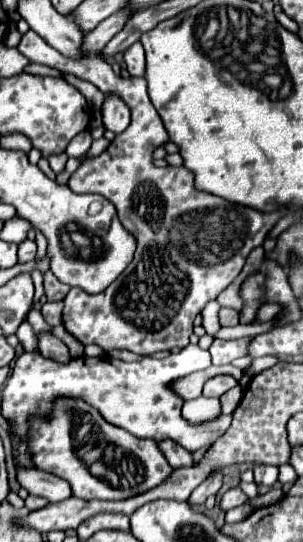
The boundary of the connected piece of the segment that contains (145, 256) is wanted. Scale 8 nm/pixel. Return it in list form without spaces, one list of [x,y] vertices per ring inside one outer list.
[[[32,29],[22,35],[22,41],[18,45],[20,53],[30,61],[30,63],[42,63],[52,69],[58,69],[62,73],[72,73],[80,79],[86,79],[94,83],[102,93],[116,95],[120,97],[132,113],[132,123],[128,131],[122,135],[116,135],[114,141],[102,151],[98,157],[86,157],[89,143],[89,131],[83,131],[72,139],[72,143],[66,147],[68,157],[80,159],[80,167],[76,173],[70,177],[68,187],[74,193],[98,193],[106,197],[110,203],[114,203],[118,211],[118,219],[122,227],[136,237],[136,251],[134,259],[130,265],[122,271],[122,275],[110,283],[102,293],[90,295],[82,289],[70,289],[66,295],[66,307],[64,307],[64,327],[70,331],[80,343],[84,345],[98,345],[104,351],[114,351],[114,349],[126,349],[136,355],[152,355],[156,351],[164,349],[182,349],[188,345],[188,339],[192,335],[192,321],[194,317],[202,311],[202,307],[218,297],[218,291],[224,291],[240,273],[244,267],[244,261],[248,253],[262,245],[270,229],[286,215],[286,207],[280,207],[272,213],[262,213],[252,207],[236,205],[230,203],[222,197],[202,193],[194,187],[194,173],[190,173],[186,167],[156,167],[152,153],[154,149],[162,147],[164,143],[170,141],[160,115],[156,113],[154,105],[150,103],[148,91],[146,91],[146,81],[144,79],[134,79],[134,77],[120,77],[112,71],[108,63],[104,63],[100,57],[90,63],[74,63],[74,59],[66,59],[62,53],[54,51],[38,33]]]

